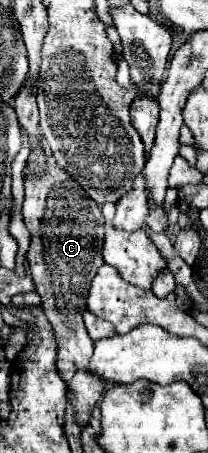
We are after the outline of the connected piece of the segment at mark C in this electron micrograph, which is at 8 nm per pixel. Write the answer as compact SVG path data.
M38 147L30 155L30 163L46 163L50 171L44 175L30 175L26 181L24 195L24 225L32 233L32 243L26 253L30 263L30 275L36 285L36 293L42 299L42 309L56 333L58 341L58 357L56 371L74 393L74 421L80 429L90 423L92 409L100 401L104 393L104 381L94 375L90 367L90 357L94 349L94 341L90 339L82 315L86 311L86 295L90 291L90 283L102 259L102 243L104 243L104 217L100 205L94 203L84 191L74 185L74 179L62 171L52 157Z

